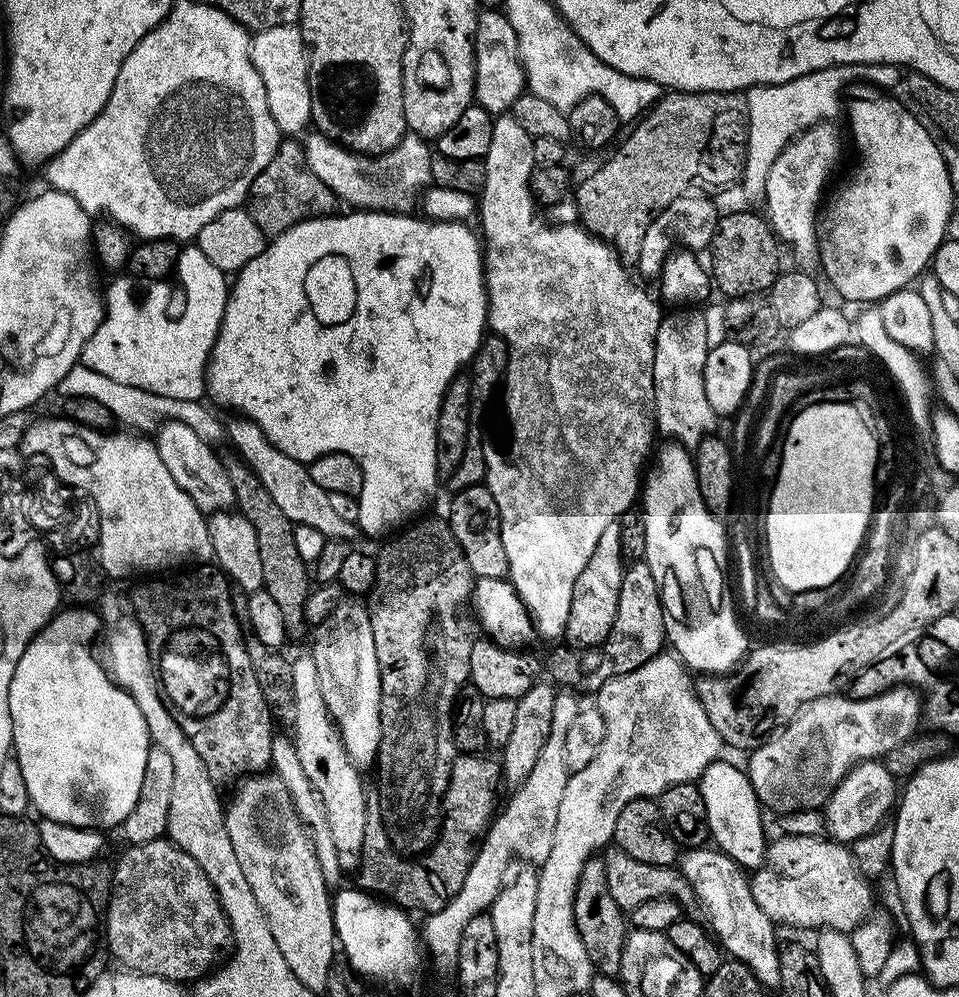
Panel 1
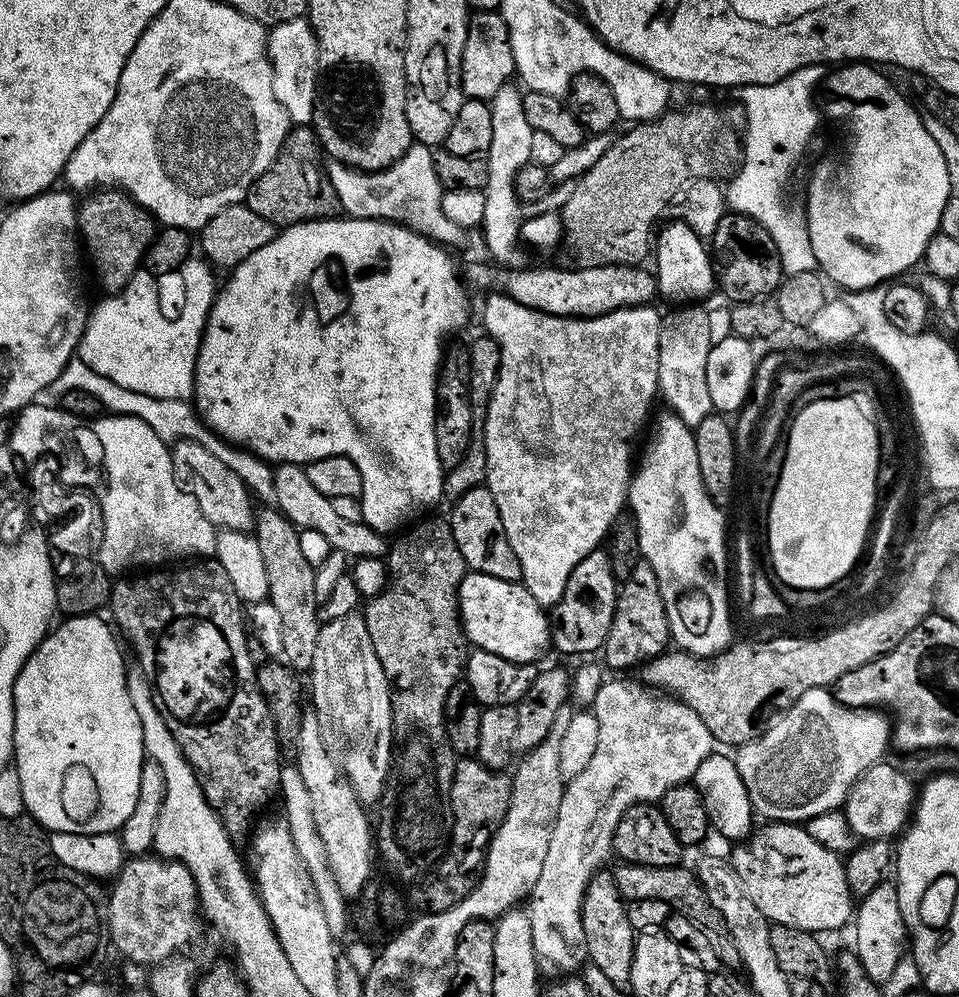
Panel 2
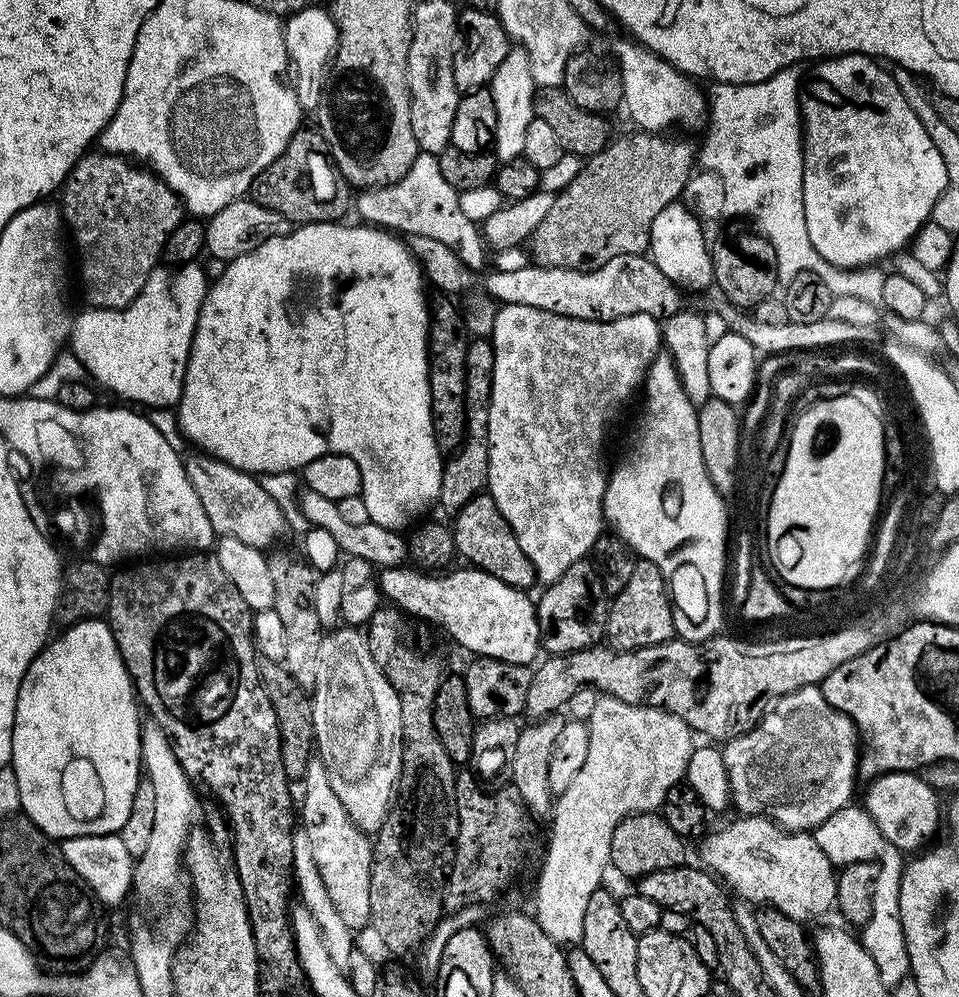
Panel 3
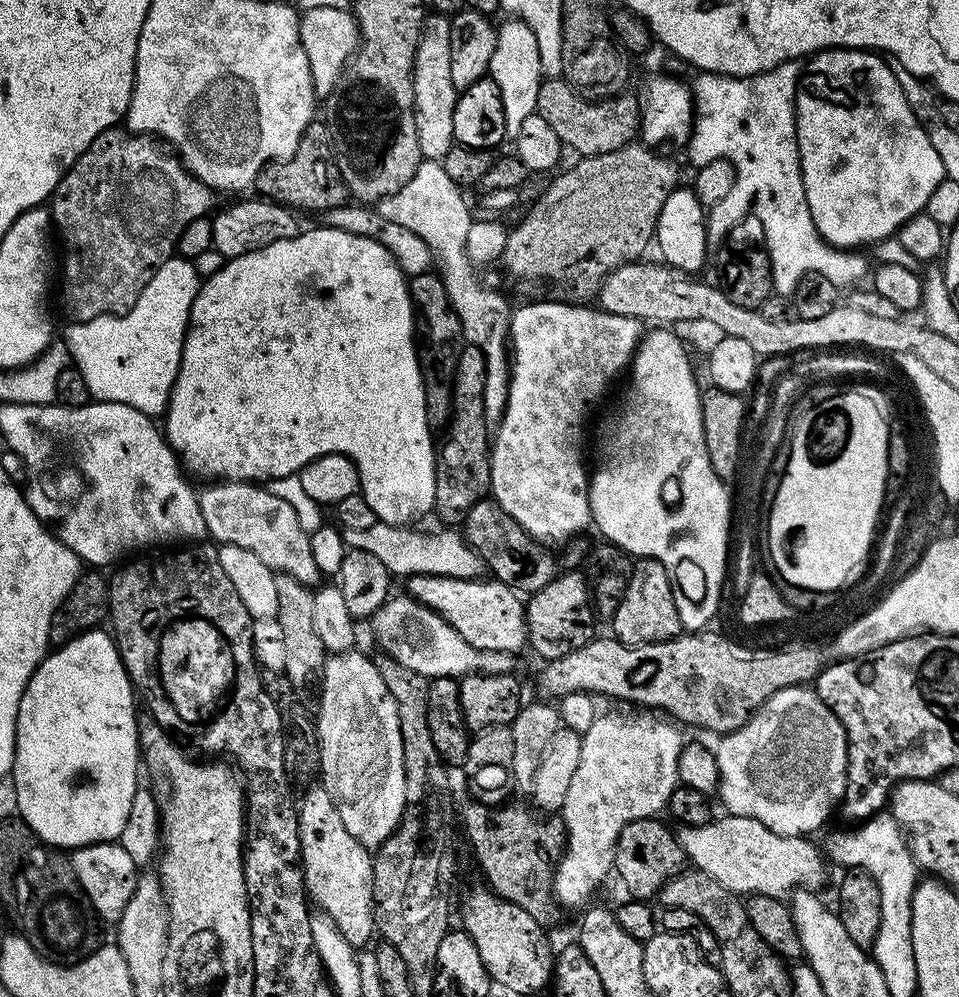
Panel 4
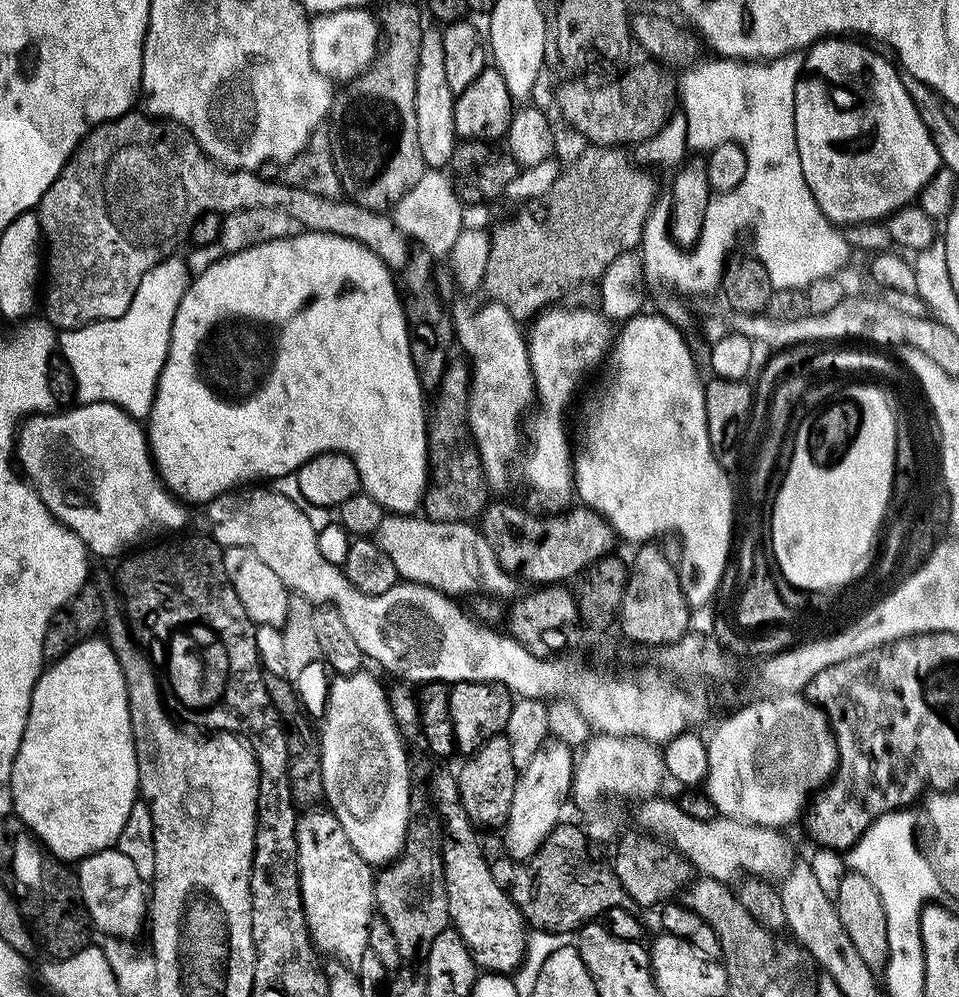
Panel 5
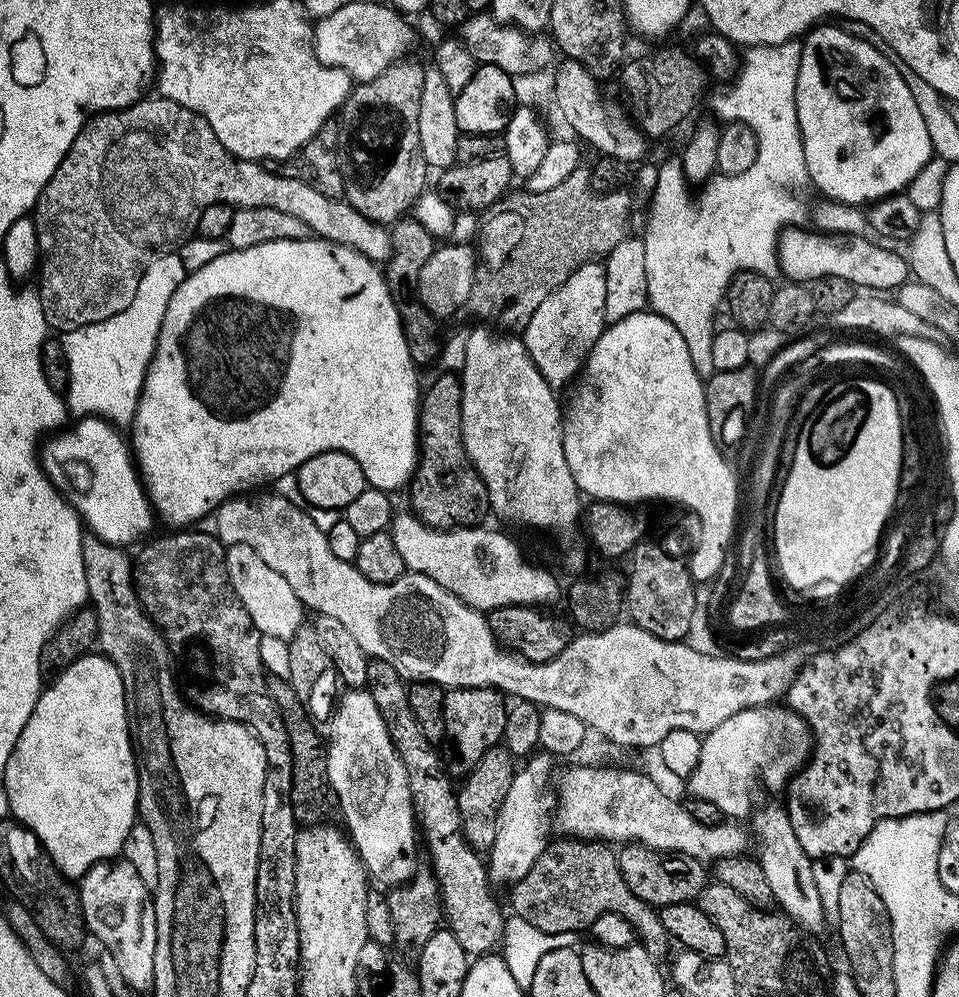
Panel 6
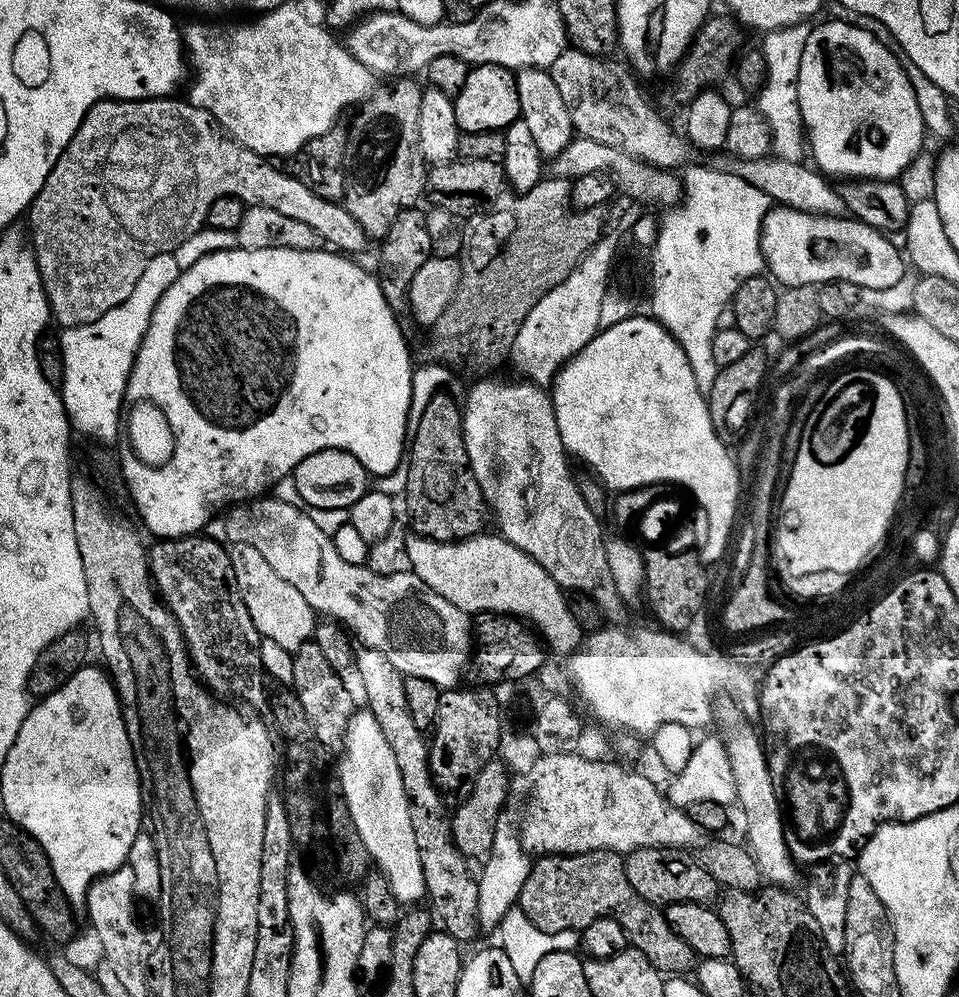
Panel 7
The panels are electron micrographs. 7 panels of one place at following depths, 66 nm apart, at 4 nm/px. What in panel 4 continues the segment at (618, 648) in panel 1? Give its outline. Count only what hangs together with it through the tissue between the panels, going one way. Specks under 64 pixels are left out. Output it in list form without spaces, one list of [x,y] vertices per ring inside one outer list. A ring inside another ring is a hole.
[[[637,559],[632,565],[630,582],[622,594],[622,602],[618,602],[618,610],[610,617],[611,635],[624,644],[657,644],[681,635],[678,606],[674,606],[672,590],[672,579],[662,562]]]

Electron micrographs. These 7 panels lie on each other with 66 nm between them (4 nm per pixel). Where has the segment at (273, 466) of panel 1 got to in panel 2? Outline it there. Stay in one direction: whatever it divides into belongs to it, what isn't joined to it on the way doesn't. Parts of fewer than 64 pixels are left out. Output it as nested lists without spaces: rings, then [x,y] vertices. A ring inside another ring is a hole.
[[[282,464],[273,471],[274,488],[277,491],[276,506],[283,512],[291,524],[301,530],[318,530],[318,534],[326,537],[333,550],[341,552],[345,558],[376,558],[383,557],[386,552],[385,537],[374,531],[363,522],[349,522],[334,511],[332,500],[321,494],[306,478],[304,468],[298,464]]]

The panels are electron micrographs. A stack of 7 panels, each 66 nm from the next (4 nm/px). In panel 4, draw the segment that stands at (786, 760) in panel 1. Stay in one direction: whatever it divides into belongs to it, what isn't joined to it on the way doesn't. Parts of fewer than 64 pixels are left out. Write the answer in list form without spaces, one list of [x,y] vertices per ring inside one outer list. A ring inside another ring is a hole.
[[[797,686],[795,688],[783,688],[774,693],[769,700],[765,700],[752,717],[738,730],[729,732],[719,737],[720,745],[715,745],[716,761],[718,762],[718,774],[720,775],[720,783],[718,785],[718,797],[725,804],[727,811],[733,816],[745,816],[746,818],[754,818],[758,822],[762,822],[762,826],[766,826],[770,830],[774,830],[774,834],[782,834],[783,836],[802,836],[807,837],[808,832],[816,832],[828,820],[828,815],[837,809],[840,801],[844,799],[844,791],[846,790],[846,782],[848,781],[848,735],[842,726],[842,722],[830,710],[830,706],[826,706],[826,702],[822,702],[822,698],[815,690],[808,686]]]

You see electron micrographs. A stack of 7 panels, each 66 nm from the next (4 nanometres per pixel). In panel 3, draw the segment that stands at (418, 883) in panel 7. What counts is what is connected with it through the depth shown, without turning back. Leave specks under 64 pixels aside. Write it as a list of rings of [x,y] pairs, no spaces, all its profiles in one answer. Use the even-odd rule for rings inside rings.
[[[337,626],[321,635],[314,664],[316,689],[311,689],[310,699],[316,731],[315,751],[330,778],[330,786],[334,786],[334,794],[338,794],[338,800],[342,806],[346,806],[346,814],[350,814],[350,818],[363,832],[374,834],[388,817],[388,810],[394,803],[396,785],[400,783],[404,749],[400,696],[394,686],[390,686],[386,674],[370,654],[367,635],[359,627]]]

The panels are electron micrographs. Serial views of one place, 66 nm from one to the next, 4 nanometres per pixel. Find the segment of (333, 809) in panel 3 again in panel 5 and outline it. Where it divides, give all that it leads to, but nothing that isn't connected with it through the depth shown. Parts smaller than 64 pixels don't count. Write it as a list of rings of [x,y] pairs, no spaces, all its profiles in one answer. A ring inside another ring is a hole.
[[[324,806],[305,811],[296,821],[298,874],[308,932],[317,949],[333,952],[345,966],[359,966],[368,950],[368,931],[374,915],[374,868],[350,846],[346,830]]]

